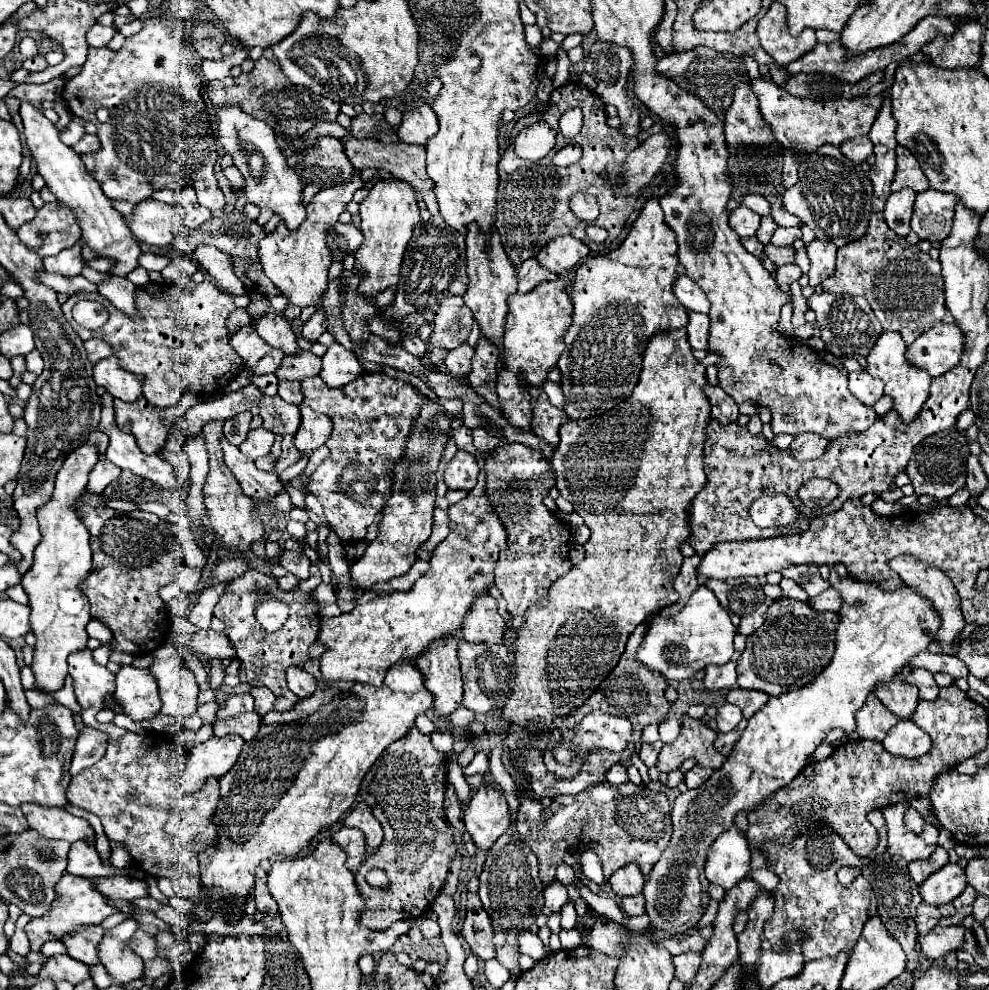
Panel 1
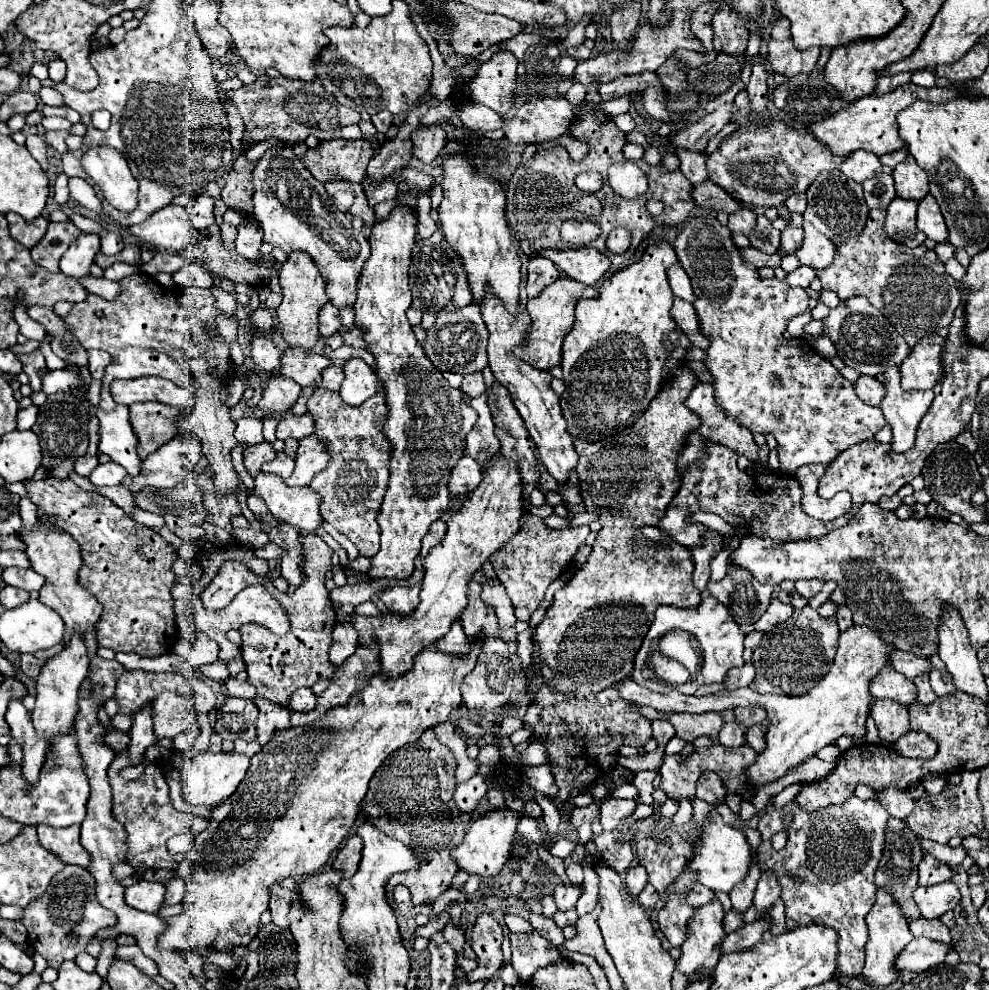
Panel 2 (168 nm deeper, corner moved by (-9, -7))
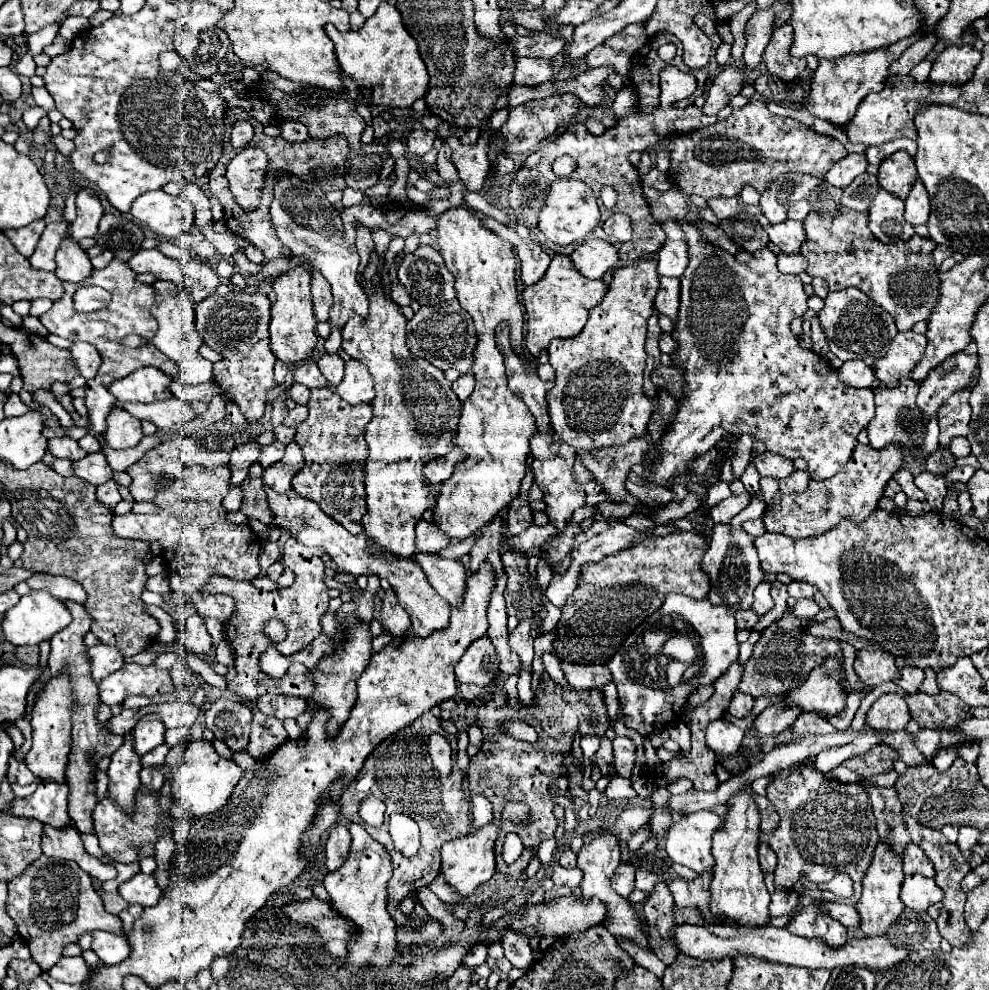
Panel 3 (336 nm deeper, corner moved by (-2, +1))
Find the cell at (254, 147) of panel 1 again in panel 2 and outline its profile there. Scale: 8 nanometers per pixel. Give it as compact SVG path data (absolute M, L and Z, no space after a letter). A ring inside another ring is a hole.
M272 148L268 150L258 166L252 172L252 182L254 182L254 218L260 222L264 236L262 240L272 244L274 248L280 248L284 252L310 252L310 258L318 266L318 272L326 280L326 294L330 304L336 308L346 308L356 302L356 286L358 286L358 276L362 272L364 262L370 256L370 244L368 240L356 232L346 218L344 212L336 208L336 204L330 200L330 194L326 188L304 168L304 164L296 158L292 148Z

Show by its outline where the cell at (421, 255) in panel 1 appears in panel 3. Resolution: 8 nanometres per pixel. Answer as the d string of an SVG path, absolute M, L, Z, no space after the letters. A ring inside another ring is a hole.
M419 244L399 266L399 282L419 304L447 302L455 298L455 278L433 246Z

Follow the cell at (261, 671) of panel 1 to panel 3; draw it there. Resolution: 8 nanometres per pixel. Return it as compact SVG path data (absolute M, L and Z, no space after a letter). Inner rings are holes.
M293 536L287 542L293 544L293 560L299 558L299 562L295 562L297 578L295 578L291 588L275 590L275 592L263 592L263 590L255 588L251 582L241 580L241 582L235 582L235 592L231 594L231 596L235 596L235 600L239 600L239 608L237 608L235 616L225 624L227 640L231 642L231 646L235 650L235 670L237 670L237 676L229 682L229 690L237 692L239 696L243 696L247 700L257 700L259 696L267 694L269 690L273 690L275 694L295 694L295 696L309 698L315 690L315 684L309 678L311 672L307 668L303 668L301 664L293 664L289 668L289 672L279 680L269 678L259 668L259 658L269 646L275 646L283 656L291 656L291 654L303 650L305 646L309 646L321 634L321 616L327 612L327 604L329 604L327 586L323 584L325 562L321 558L325 554L325 550L299 544L299 540L295 540ZM309 556L311 556L311 576L307 574L307 566L301 566L301 560L309 558ZM271 618L279 618L287 626L287 638L285 640L271 642L271 638L263 632Z

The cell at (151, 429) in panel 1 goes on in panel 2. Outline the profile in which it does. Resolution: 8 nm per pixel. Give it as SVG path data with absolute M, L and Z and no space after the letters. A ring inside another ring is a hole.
M158 402L130 404L130 426L138 436L138 456L142 460L178 434L178 414L182 412Z

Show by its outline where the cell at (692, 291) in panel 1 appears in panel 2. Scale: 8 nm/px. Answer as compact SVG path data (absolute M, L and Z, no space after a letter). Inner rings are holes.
M680 262L672 264L668 270L666 270L666 276L668 276L668 282L674 290L676 296L680 296L682 300L688 300L688 302L694 302L694 294L692 294L692 286L690 286L690 278L686 276L684 268Z

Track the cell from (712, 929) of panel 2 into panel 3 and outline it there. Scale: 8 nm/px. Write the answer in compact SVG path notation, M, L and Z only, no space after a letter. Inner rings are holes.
M703 872L697 880L687 882L683 878L677 878L675 882L669 884L669 890L675 898L675 906L677 908L695 908L697 912L701 912L701 916L705 918L707 924L721 924L723 920L727 920L725 916L713 916L709 910L709 880L711 874Z

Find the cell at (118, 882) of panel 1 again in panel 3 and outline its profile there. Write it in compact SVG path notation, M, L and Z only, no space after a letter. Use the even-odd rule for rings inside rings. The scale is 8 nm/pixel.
M135 874L131 880L123 882L119 886L119 894L129 904L141 904L141 906L155 906L161 898L161 890L155 882L155 876L147 874Z

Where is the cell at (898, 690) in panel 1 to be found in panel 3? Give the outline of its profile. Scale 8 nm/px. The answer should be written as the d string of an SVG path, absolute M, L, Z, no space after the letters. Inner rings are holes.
M865 648L857 652L855 672L859 680L871 688L885 682L897 682L901 676L895 658L889 652L873 650L873 648Z

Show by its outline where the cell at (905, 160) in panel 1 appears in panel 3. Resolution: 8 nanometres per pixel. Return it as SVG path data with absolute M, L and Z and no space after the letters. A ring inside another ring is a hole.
M899 150L881 162L877 178L879 178L881 188L885 188L893 196L905 200L909 190L913 188L913 182L917 180L915 162L905 150Z

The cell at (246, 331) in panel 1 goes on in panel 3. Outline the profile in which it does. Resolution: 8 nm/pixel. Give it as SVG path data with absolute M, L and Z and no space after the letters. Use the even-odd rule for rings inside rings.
M229 292L227 296L209 296L195 306L197 328L207 346L223 352L223 360L229 362L229 380L215 380L233 402L239 404L241 412L249 422L255 422L265 412L267 390L275 386L273 366L275 354L269 348L269 308L271 302L263 292Z

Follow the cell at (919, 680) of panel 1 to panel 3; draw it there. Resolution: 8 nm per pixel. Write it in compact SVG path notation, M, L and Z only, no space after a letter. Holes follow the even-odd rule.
M905 666L905 668L901 670L901 680L899 680L897 684L899 684L907 694L915 694L915 692L919 692L919 684L923 682L923 678L925 678L925 674L923 674L921 668Z

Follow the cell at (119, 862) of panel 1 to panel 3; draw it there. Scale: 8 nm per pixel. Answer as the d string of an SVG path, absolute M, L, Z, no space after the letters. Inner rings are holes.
M81 834L83 836L83 842L85 842L85 848L89 854L95 854L99 860L103 860L105 864L115 864L115 860L111 860L111 856L103 854L103 850L99 848L99 842L97 842L97 836L89 836L89 834Z

